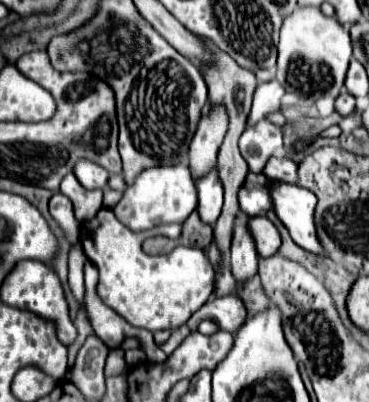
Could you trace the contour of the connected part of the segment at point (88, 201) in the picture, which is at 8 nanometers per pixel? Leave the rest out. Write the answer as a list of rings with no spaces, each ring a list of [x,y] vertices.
[[[69,173],[61,181],[61,193],[71,199],[73,213],[75,213],[75,219],[79,223],[95,217],[95,213],[101,209],[101,191],[89,191],[89,189],[85,189],[77,181],[77,177],[73,173]]]

